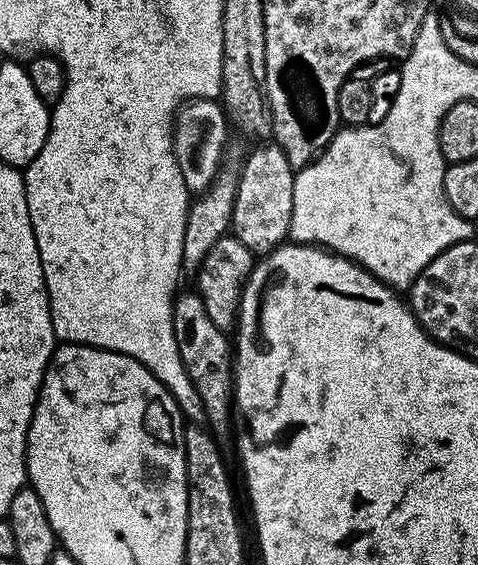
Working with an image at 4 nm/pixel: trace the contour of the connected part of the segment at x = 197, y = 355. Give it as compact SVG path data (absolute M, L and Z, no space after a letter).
M197 292L191 294L176 293L173 304L173 332L177 336L177 352L181 352L181 362L185 364L185 372L195 385L195 391L201 396L201 404L207 413L207 422L216 435L222 436L227 430L227 421L233 418L233 342L228 331L217 328L213 320L209 320L209 311Z

